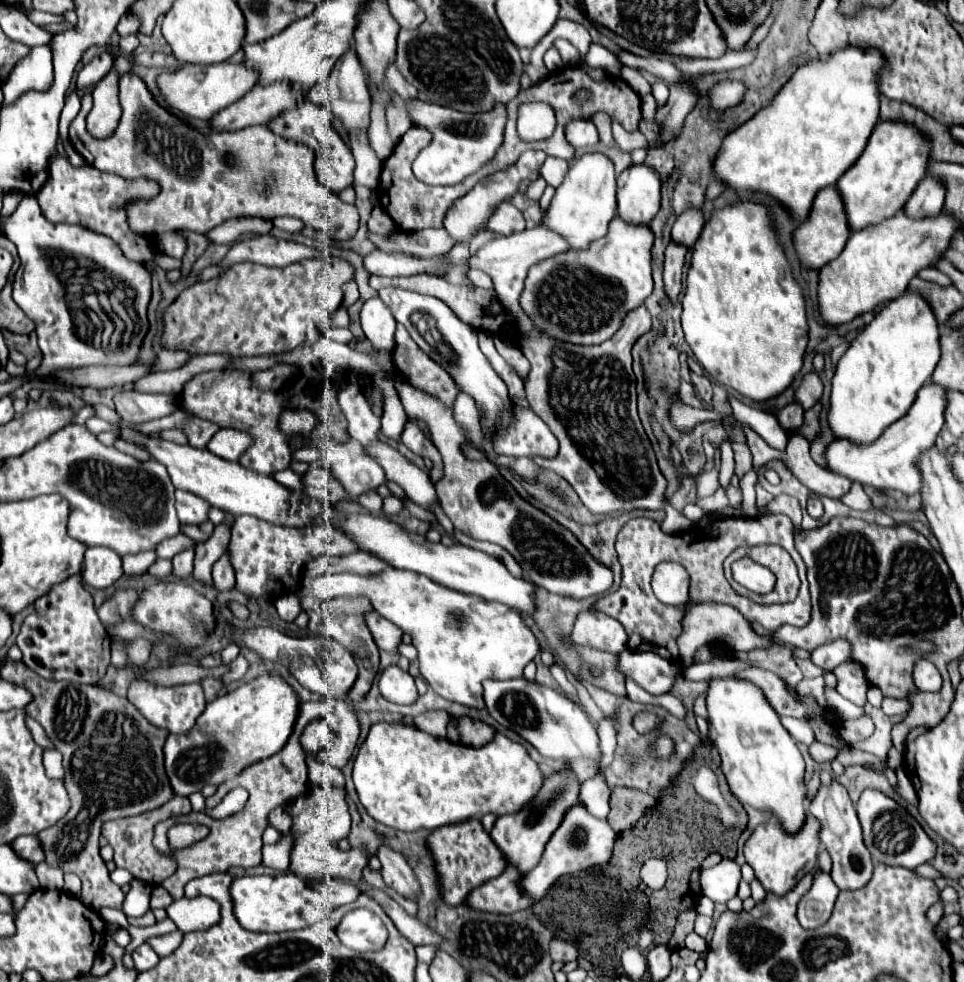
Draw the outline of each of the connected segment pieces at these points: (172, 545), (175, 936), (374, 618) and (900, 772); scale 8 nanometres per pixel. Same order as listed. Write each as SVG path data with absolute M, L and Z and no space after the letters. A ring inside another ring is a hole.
M178 533L174 537L168 537L166 541L160 541L160 545L154 551L160 559L172 559L174 555L182 553L184 549L194 549L194 547L196 547L196 543L192 539L186 539L182 533Z
M176 929L176 931L172 931L172 933L168 933L168 935L150 937L146 943L148 943L160 957L166 957L166 955L174 953L174 951L180 947L182 937L184 937L184 933L182 933L180 929Z
M376 611L366 613L366 623L374 635L378 649L382 649L386 653L398 653L398 645L402 643L402 629L400 627L396 627L394 623L384 619Z
M896 769L896 777L898 777L898 783L896 783L896 793L908 801L910 805L918 805L918 797L914 793L914 787L912 787L912 781L908 779L908 775L904 773L904 769Z

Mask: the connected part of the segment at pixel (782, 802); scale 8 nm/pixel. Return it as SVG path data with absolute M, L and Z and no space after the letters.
M734 675L728 677L712 677L708 681L706 689L706 707L708 707L708 723L714 747L720 753L722 759L722 771L726 775L726 781L730 785L730 791L742 801L752 805L754 809L770 809L782 827L788 833L796 833L806 817L806 787L804 787L804 759L802 753L792 739L792 735L786 731L786 727L780 723L778 713L768 705L764 693L748 679L738 679Z

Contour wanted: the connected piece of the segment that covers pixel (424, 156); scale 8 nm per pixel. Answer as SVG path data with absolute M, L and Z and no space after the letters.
M408 99L404 101L404 105L410 113L412 125L422 125L432 133L430 145L418 153L412 165L414 175L428 185L456 185L464 181L468 175L486 165L486 161L492 161L494 153L502 147L508 119L504 103L496 103L488 113L460 113L422 99Z

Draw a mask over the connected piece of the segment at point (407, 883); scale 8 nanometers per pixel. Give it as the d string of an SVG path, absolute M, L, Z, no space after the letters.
M382 843L376 851L380 863L382 863L382 877L384 881L394 887L400 895L404 897L412 897L416 899L418 895L418 881L410 869L410 865L406 863L406 859L394 851L390 845Z

